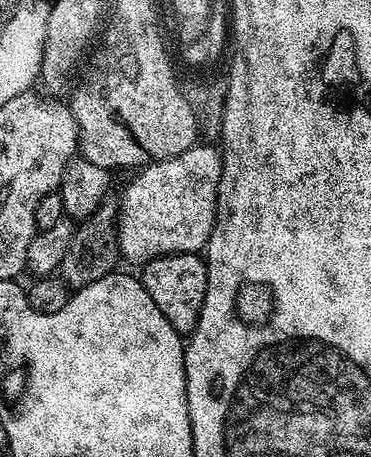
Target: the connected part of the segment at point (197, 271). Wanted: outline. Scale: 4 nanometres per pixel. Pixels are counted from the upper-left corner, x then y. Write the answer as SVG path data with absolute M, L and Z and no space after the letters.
M195 251L174 253L172 257L162 257L145 273L147 290L153 295L161 315L171 324L172 331L184 339L198 338L207 326L211 310L211 266L200 257Z

